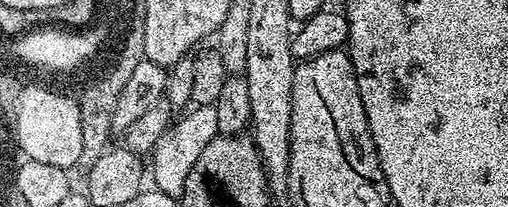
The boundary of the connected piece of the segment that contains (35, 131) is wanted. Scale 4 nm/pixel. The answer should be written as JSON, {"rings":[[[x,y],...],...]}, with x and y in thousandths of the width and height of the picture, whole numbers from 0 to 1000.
{"rings":[[[73,411],[65,440],[49,449],[45,488],[39,488],[35,686],[67,778],[142,816],[142,802],[159,783],[157,744],[163,729],[152,483],[142,459],[138,469],[118,440],[100,440],[87,411]]]}

